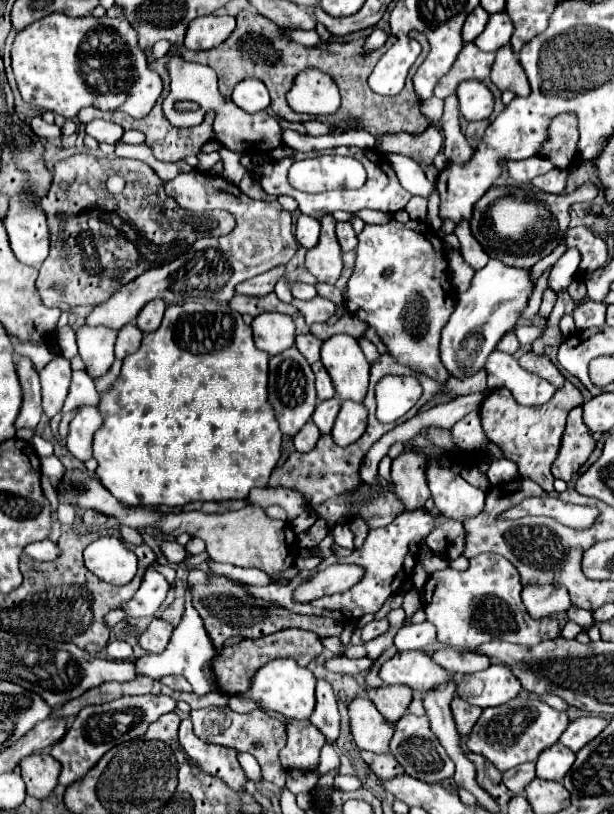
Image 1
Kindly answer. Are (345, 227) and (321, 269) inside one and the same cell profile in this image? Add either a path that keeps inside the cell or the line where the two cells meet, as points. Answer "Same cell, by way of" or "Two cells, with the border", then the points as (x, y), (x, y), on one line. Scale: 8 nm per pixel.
Two cells, with the border (336, 222), (336, 237), (339, 241), (339, 244), (341, 245), (341, 250), (344, 253)

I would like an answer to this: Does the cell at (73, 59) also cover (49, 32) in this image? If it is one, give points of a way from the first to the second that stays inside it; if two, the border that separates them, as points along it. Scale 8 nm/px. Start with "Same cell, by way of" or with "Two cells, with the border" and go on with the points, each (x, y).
Same cell, by way of (58, 46)

